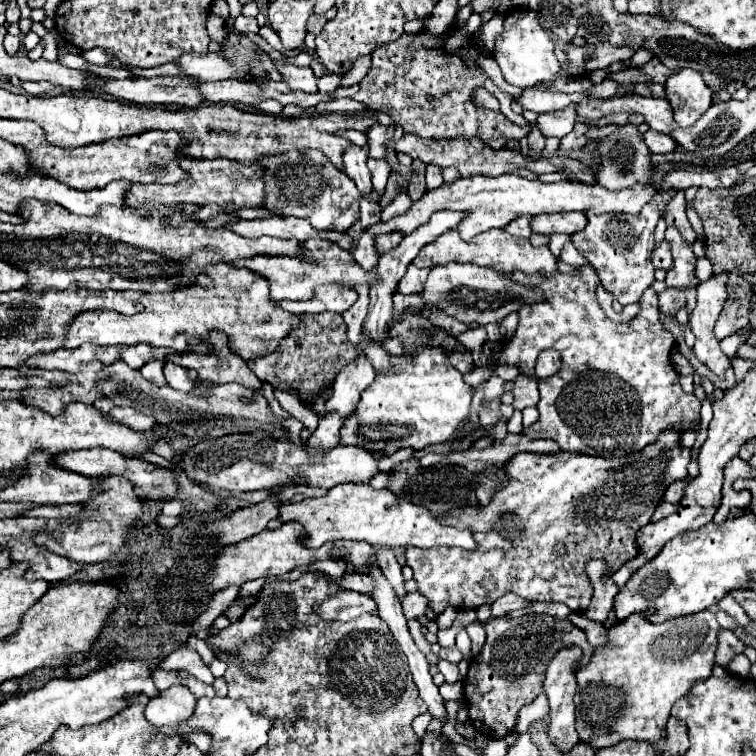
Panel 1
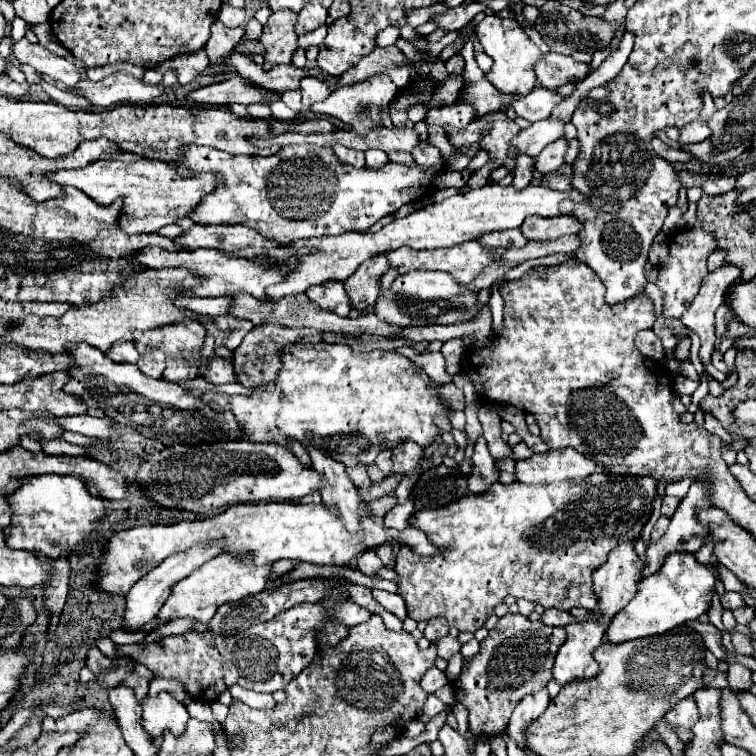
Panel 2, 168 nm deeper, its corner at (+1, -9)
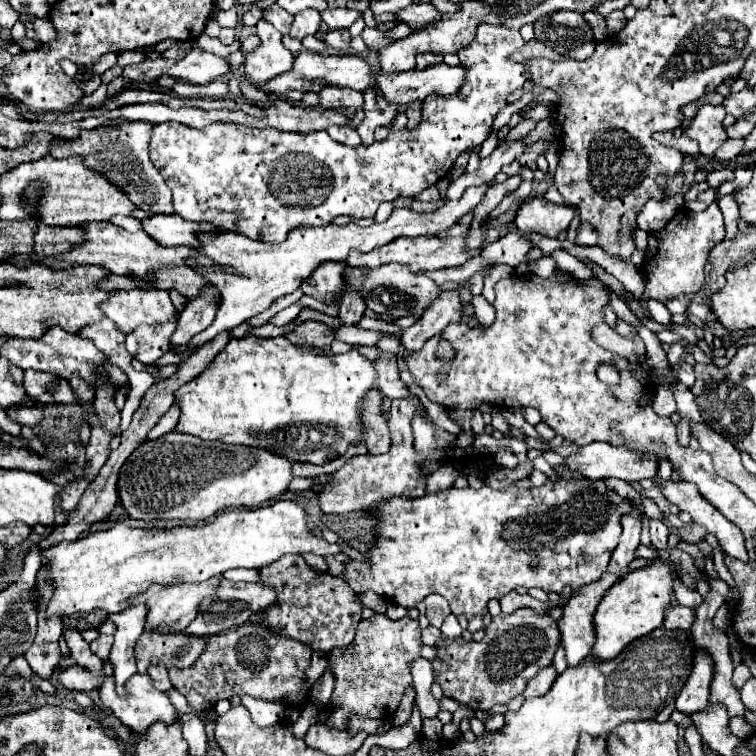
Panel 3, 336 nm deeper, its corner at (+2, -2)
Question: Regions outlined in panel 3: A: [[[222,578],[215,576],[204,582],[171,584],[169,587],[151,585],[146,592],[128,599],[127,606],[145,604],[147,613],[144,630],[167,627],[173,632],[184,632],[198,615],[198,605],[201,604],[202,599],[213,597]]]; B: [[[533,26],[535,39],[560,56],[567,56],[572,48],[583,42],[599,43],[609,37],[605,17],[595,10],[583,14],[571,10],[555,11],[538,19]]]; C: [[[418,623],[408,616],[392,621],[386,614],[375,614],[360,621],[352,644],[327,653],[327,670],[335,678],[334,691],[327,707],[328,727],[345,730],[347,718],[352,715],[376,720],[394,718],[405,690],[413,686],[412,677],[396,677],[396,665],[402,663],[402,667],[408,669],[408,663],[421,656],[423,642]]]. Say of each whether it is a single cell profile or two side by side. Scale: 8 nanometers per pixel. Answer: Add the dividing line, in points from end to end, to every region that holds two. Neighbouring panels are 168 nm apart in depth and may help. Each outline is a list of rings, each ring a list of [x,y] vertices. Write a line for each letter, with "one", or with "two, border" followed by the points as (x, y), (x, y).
A: one
B: two, border (582, 14), (583, 19), (592, 30), (593, 40)
C: one

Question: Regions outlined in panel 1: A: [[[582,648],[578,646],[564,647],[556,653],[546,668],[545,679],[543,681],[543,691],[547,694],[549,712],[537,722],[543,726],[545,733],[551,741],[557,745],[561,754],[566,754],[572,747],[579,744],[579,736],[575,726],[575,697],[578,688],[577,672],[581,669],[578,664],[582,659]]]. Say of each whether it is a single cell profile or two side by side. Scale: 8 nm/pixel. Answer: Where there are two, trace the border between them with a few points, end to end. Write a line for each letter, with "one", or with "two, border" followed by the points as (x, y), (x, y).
A: one

